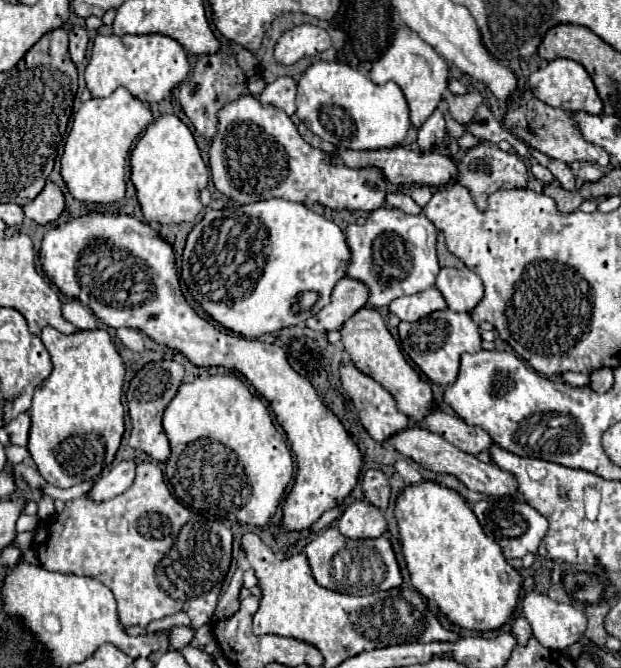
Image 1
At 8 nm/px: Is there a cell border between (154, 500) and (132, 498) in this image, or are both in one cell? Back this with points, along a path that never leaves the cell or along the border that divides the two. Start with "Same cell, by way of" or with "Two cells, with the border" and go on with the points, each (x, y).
Same cell, by way of (143, 501)

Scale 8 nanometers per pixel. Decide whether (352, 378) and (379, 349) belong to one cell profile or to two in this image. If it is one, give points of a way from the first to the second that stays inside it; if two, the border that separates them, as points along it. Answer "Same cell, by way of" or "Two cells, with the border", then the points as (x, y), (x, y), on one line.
Two cells, with the border (352, 362), (354, 366), (358, 367), (358, 370), (374, 378), (376, 382), (382, 384), (392, 394), (397, 402), (398, 410), (408, 416), (412, 424)

